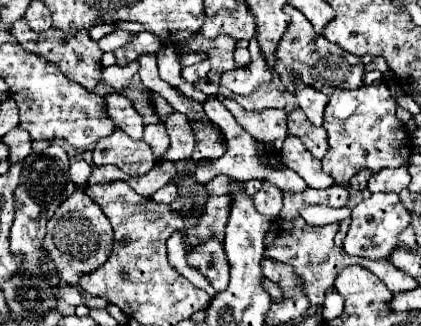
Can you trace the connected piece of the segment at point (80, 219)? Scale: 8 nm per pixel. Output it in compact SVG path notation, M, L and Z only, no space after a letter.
M77 188L65 202L61 202L55 216L49 220L43 244L49 252L49 258L57 264L59 278L69 286L77 286L83 274L95 272L101 264L105 264L113 248L113 230L101 208L93 204L93 200L89 200L85 190Z

